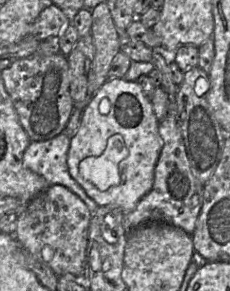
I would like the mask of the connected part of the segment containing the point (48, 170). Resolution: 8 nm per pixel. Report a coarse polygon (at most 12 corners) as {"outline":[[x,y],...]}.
{"outline":[[71,139],[31,142],[23,165],[48,185],[71,190],[91,216],[98,205],[72,178]]}

